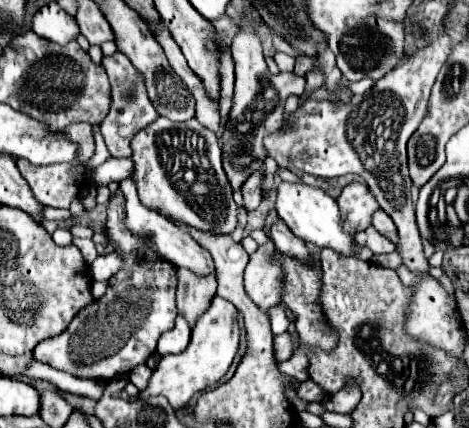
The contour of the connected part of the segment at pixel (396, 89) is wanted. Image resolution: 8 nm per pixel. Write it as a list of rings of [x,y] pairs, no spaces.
[[[442,25],[438,39],[378,79],[368,93],[354,95],[348,105],[334,105],[330,101],[304,101],[296,113],[286,115],[286,121],[294,119],[292,131],[276,131],[266,137],[264,143],[268,155],[274,157],[280,167],[296,167],[316,177],[340,177],[346,173],[360,175],[374,193],[380,207],[398,227],[398,251],[404,259],[404,265],[424,275],[428,275],[428,259],[422,253],[422,241],[410,199],[412,181],[408,177],[406,141],[426,115],[430,89],[436,81],[438,69],[446,63],[450,49],[452,39],[446,25]]]

